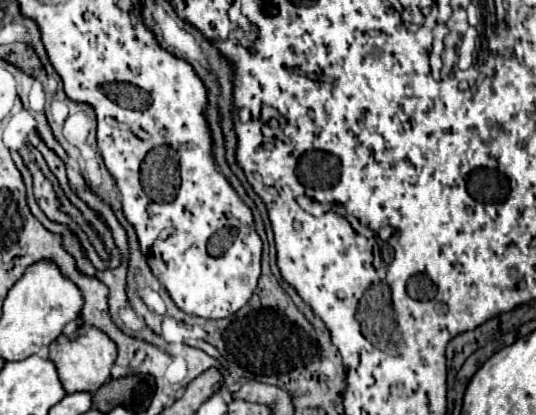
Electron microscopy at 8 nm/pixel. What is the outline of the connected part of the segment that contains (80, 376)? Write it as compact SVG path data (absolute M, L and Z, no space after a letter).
M83 325L71 335L59 335L55 343L49 345L49 357L57 365L59 379L65 387L67 393L75 391L97 391L109 377L111 377L111 367L117 359L117 347L111 343L111 337L105 331L99 331L97 327Z

